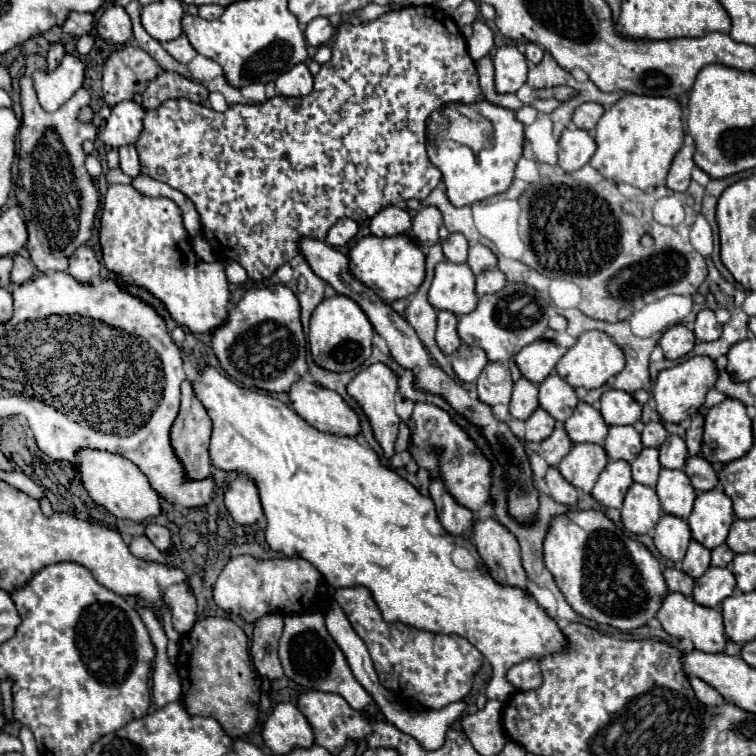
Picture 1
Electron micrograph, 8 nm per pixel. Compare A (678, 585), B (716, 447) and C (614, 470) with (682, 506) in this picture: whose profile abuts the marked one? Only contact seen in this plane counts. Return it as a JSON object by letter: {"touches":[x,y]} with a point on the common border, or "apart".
{"A":"apart","B":"apart","C":"apart"}

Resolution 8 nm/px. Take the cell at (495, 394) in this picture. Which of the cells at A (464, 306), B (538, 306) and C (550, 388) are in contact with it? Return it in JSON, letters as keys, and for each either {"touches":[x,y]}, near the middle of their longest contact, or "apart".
{"A":"apart","B":{"touches":[497,361]},"C":"apart"}

